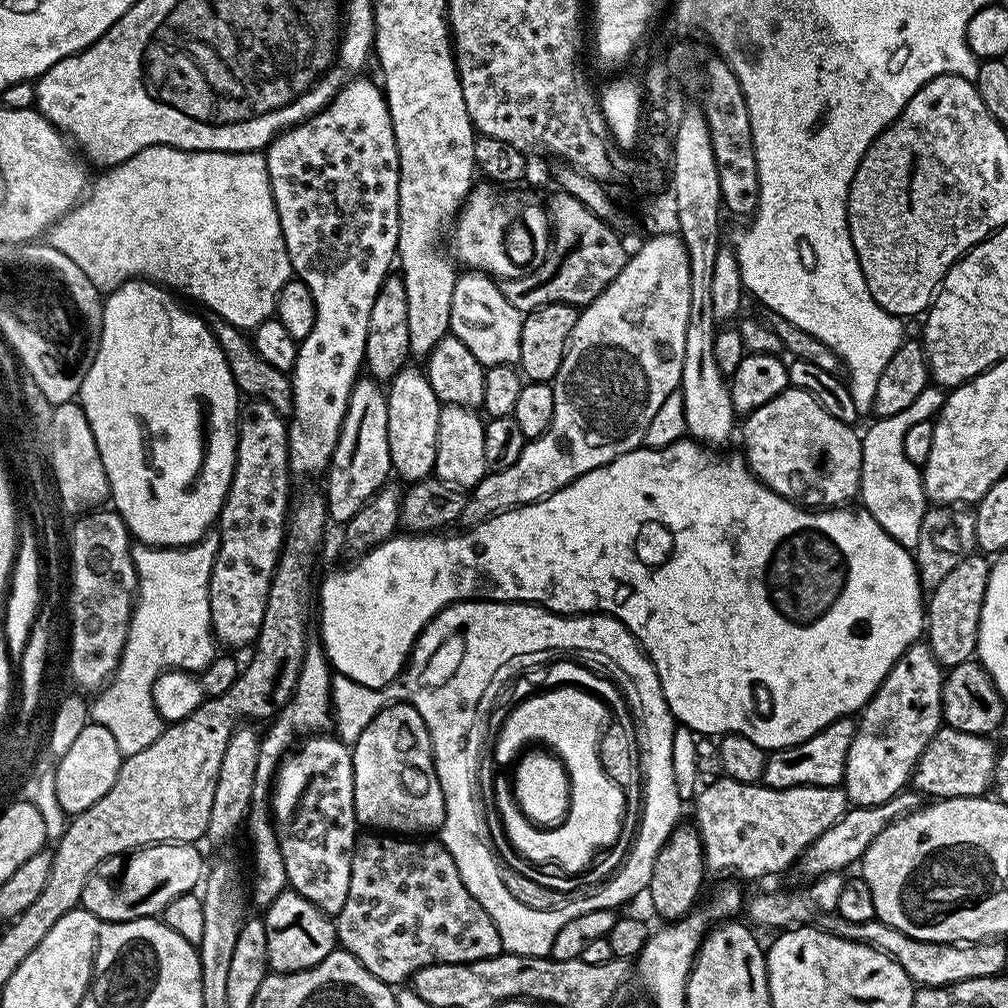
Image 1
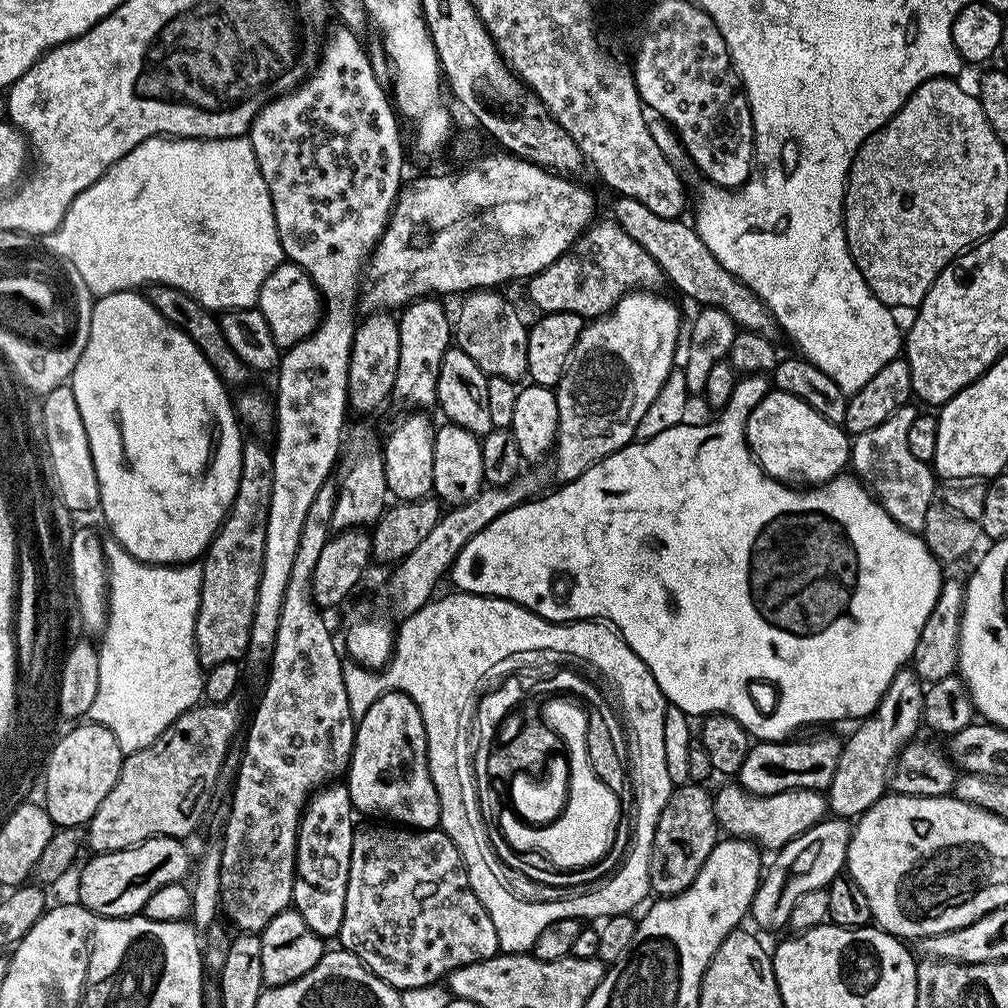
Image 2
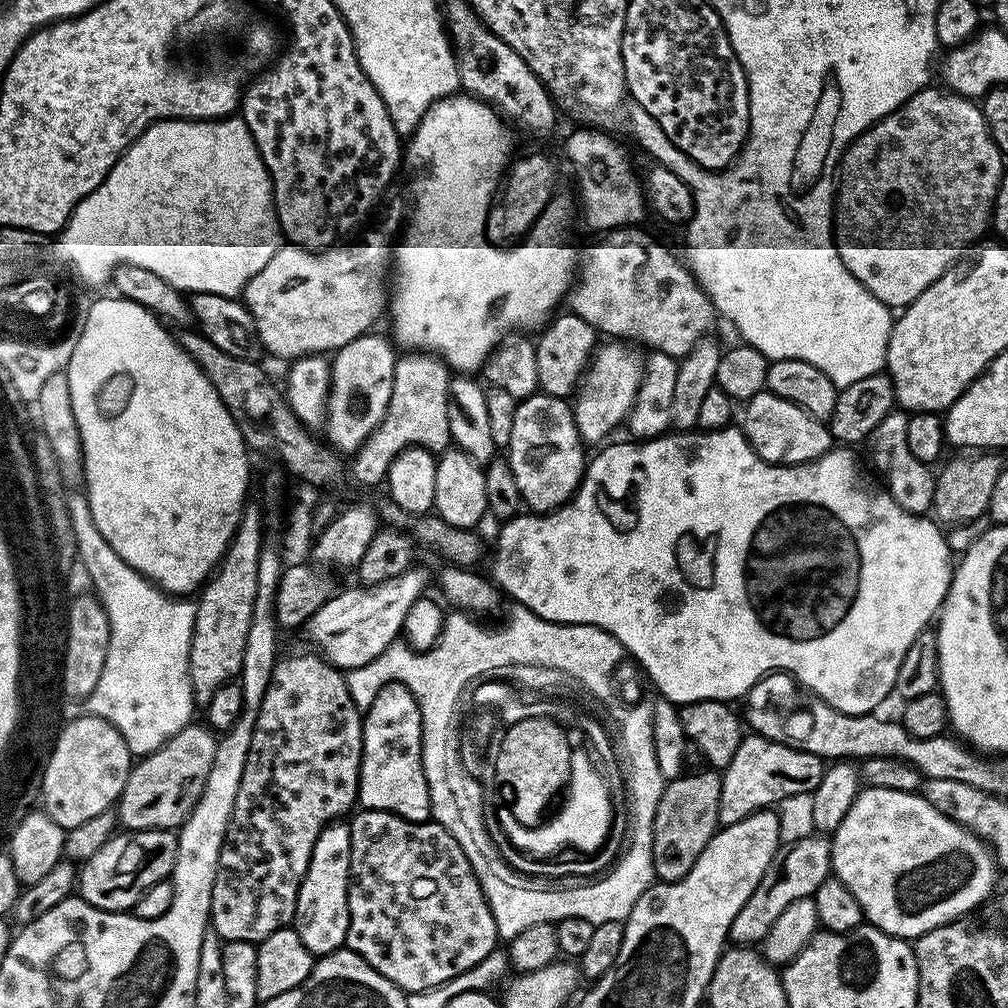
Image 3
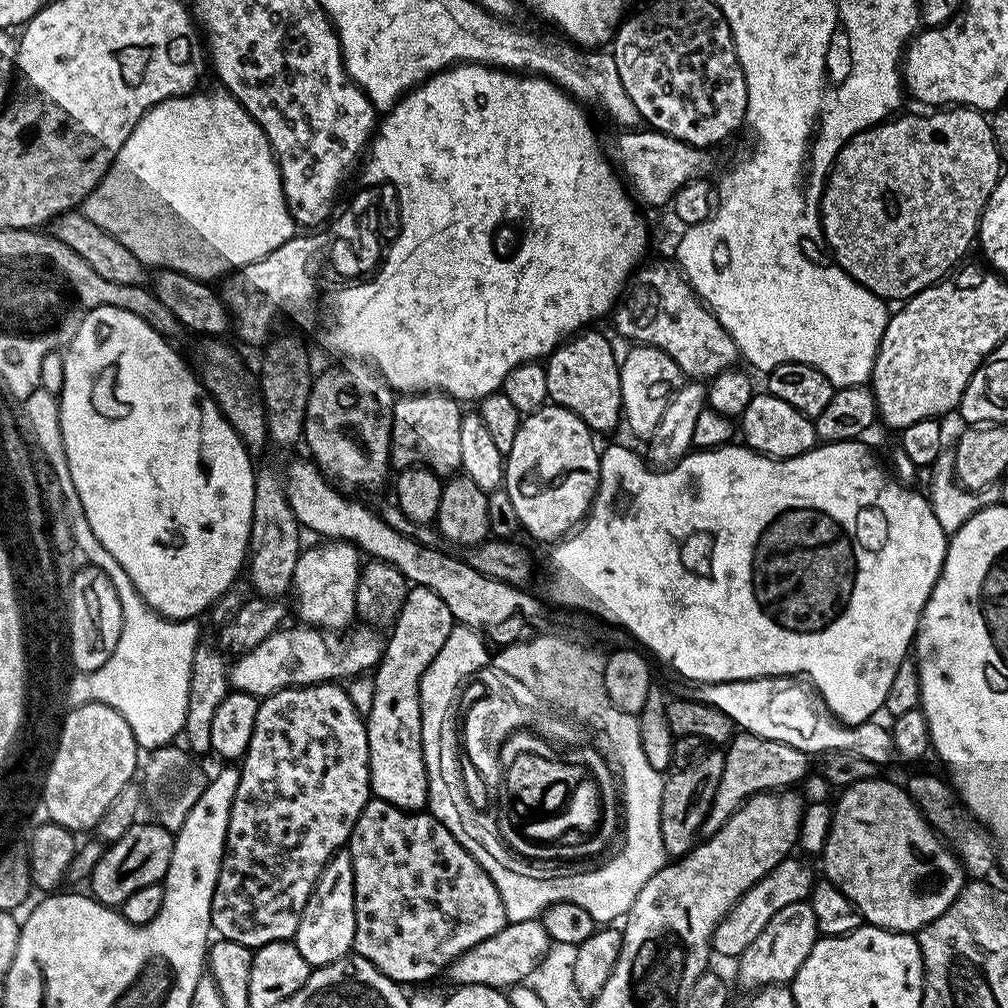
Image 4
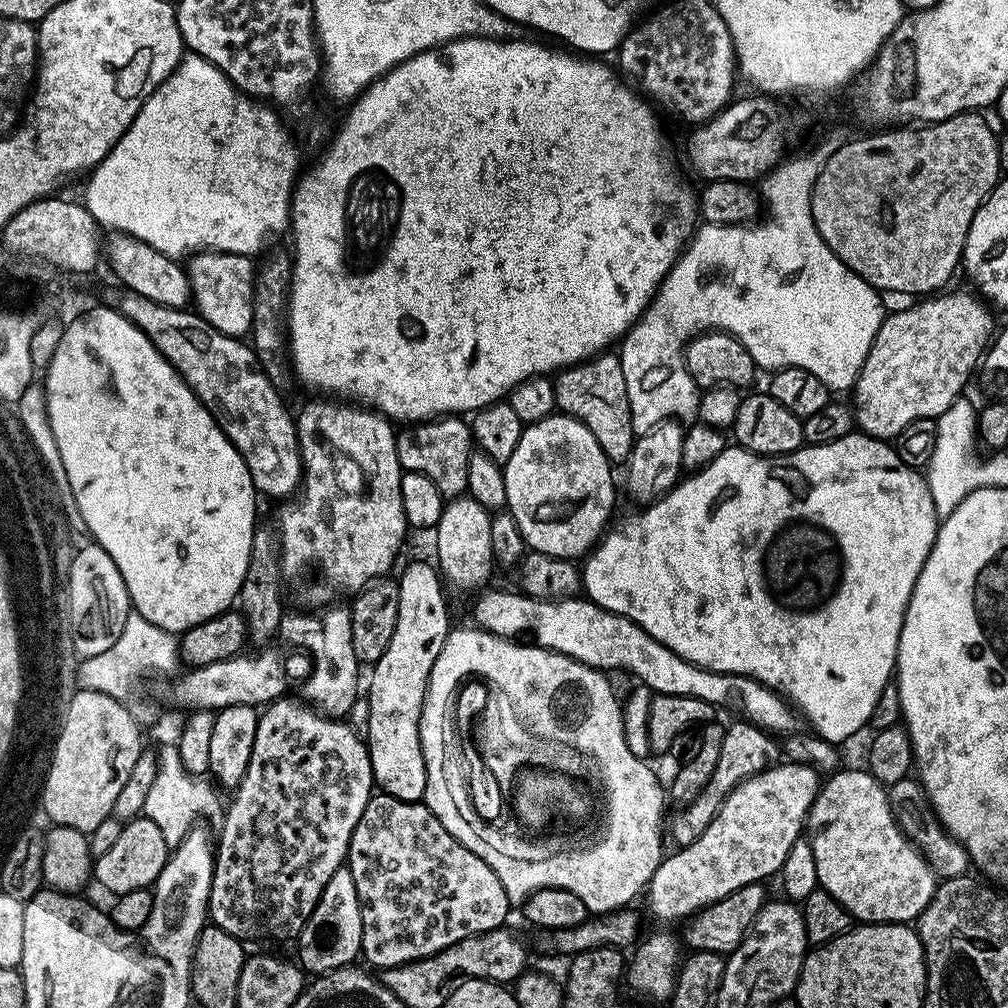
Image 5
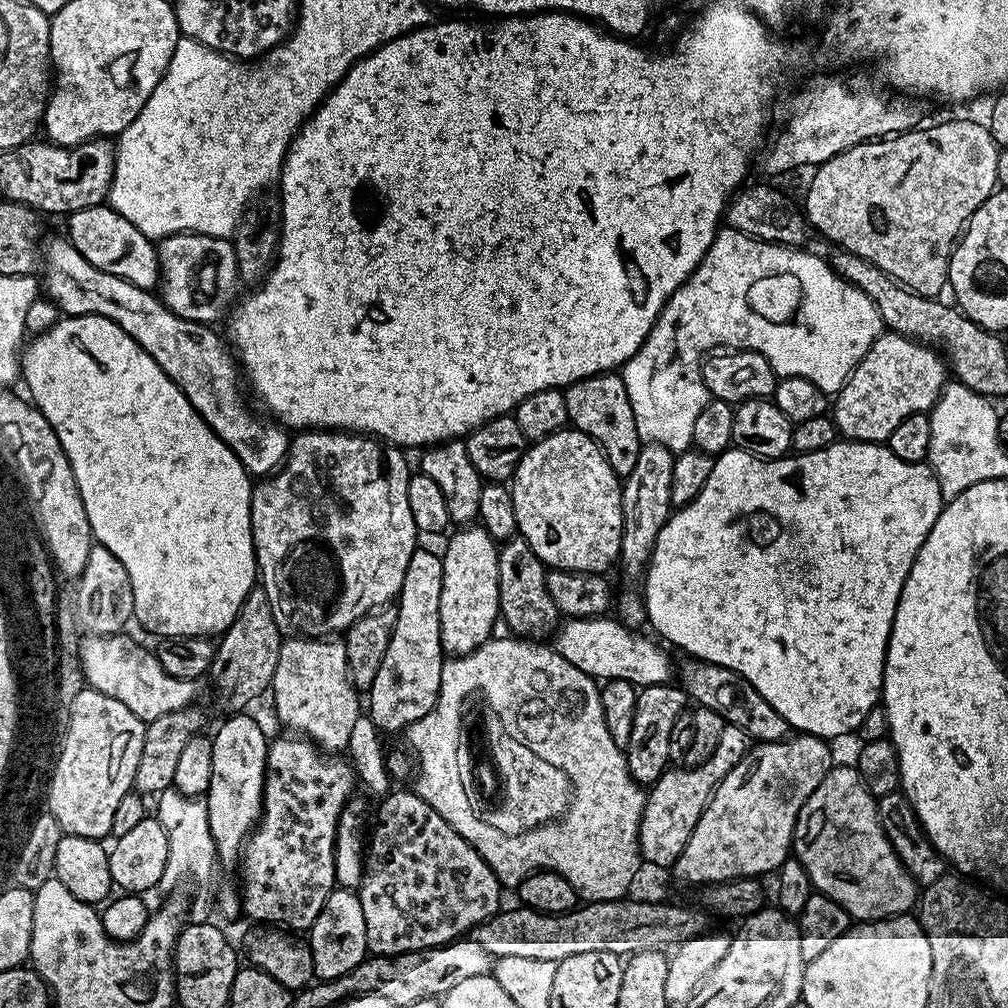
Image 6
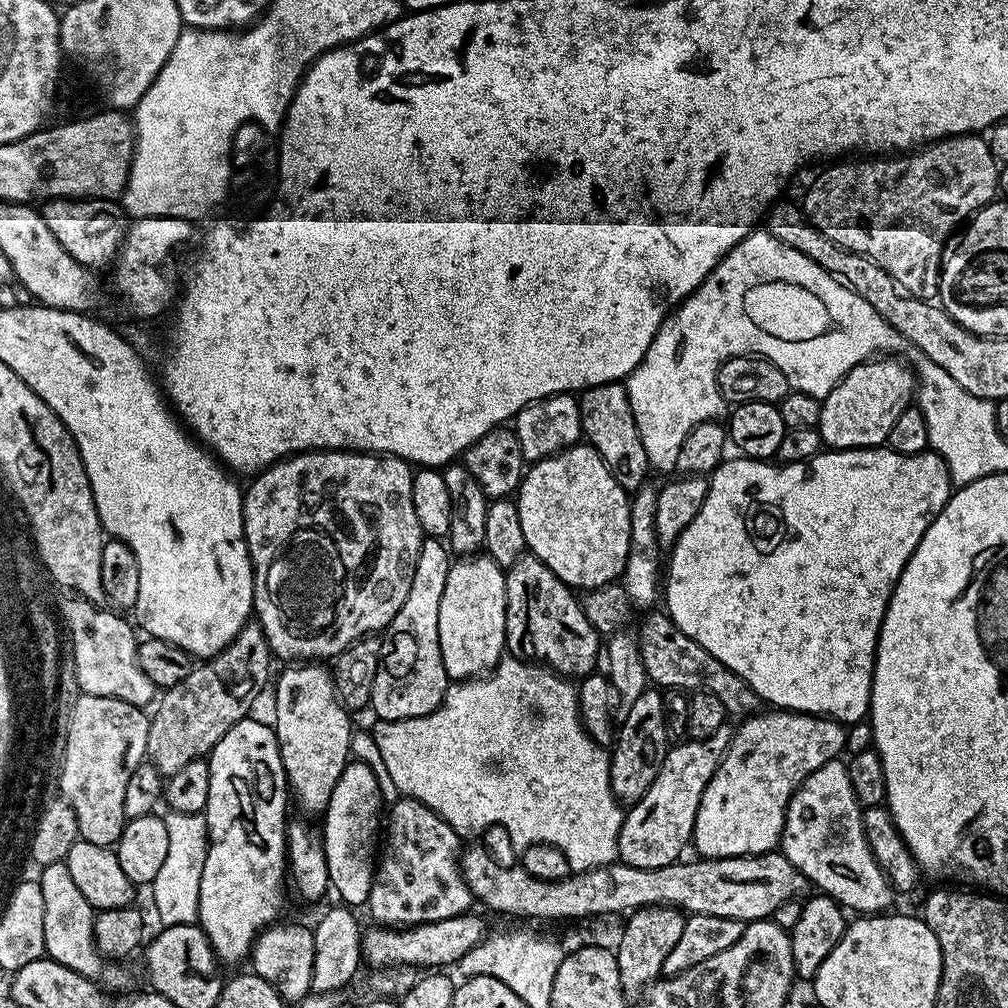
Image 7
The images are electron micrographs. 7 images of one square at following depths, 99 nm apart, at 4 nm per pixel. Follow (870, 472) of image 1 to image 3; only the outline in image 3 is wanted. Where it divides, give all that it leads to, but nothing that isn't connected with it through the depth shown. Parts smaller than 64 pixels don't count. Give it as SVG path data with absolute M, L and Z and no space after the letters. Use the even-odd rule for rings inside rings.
M894 410L882 422L878 422L876 429L868 435L866 449L872 455L871 467L880 471L879 479L888 493L902 506L902 510L922 516L932 512L934 490L936 489L936 476L929 465L918 462L914 454L910 454L910 446L906 442L906 426L908 416L903 411Z

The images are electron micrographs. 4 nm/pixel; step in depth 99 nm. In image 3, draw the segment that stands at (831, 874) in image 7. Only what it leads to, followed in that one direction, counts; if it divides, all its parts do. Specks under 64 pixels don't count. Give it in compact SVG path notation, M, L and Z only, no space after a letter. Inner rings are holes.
M861 787L850 810L846 810L846 818L842 818L842 826L831 833L830 843L832 872L846 882L850 894L858 898L865 921L901 940L912 942L938 926L959 921L967 912L974 911L992 891L997 891L998 865L993 849L958 822L934 810L922 794Z

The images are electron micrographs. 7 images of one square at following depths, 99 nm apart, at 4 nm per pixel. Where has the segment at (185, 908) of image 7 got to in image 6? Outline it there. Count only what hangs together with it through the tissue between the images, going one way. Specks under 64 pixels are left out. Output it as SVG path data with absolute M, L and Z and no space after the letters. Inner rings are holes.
M170 787L165 790L165 792L159 793L158 799L155 801L156 804L156 812L154 812L154 819L160 823L162 826L162 830L166 830L166 838L168 839L168 853L166 854L166 870L164 871L164 879L162 881L163 887L172 888L175 884L180 884L183 880L189 880L192 883L192 900L190 896L190 903L187 905L186 908L186 916L191 923L194 924L202 924L205 923L209 919L208 916L208 903L213 903L214 900L214 888L212 892L212 875L215 874L216 868L218 869L218 857L216 854L216 847L214 846L214 838L210 834L210 818L208 817L208 806L207 803L203 799L194 797L194 796L187 796L186 794L182 794L181 792L177 792L175 788Z

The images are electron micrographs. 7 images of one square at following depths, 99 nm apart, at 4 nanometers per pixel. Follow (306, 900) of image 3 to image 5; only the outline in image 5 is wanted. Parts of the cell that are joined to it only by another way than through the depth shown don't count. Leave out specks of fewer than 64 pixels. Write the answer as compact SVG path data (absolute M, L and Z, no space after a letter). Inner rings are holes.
M345 866L336 871L334 878L326 882L322 898L314 906L310 918L300 932L300 957L298 963L305 973L323 974L335 968L346 968L353 963L355 956L361 955L362 914L358 894L354 890L354 878Z

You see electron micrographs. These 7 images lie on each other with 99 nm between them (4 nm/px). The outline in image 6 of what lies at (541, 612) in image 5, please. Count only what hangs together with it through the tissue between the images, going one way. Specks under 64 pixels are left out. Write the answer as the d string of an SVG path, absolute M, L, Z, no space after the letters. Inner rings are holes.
M608 614L581 620L568 618L555 629L554 647L566 662L570 662L570 666L578 666L578 670L597 682L625 680L640 688L669 683L674 676L674 660L672 664L671 658L651 635L640 635L644 634L626 627Z

